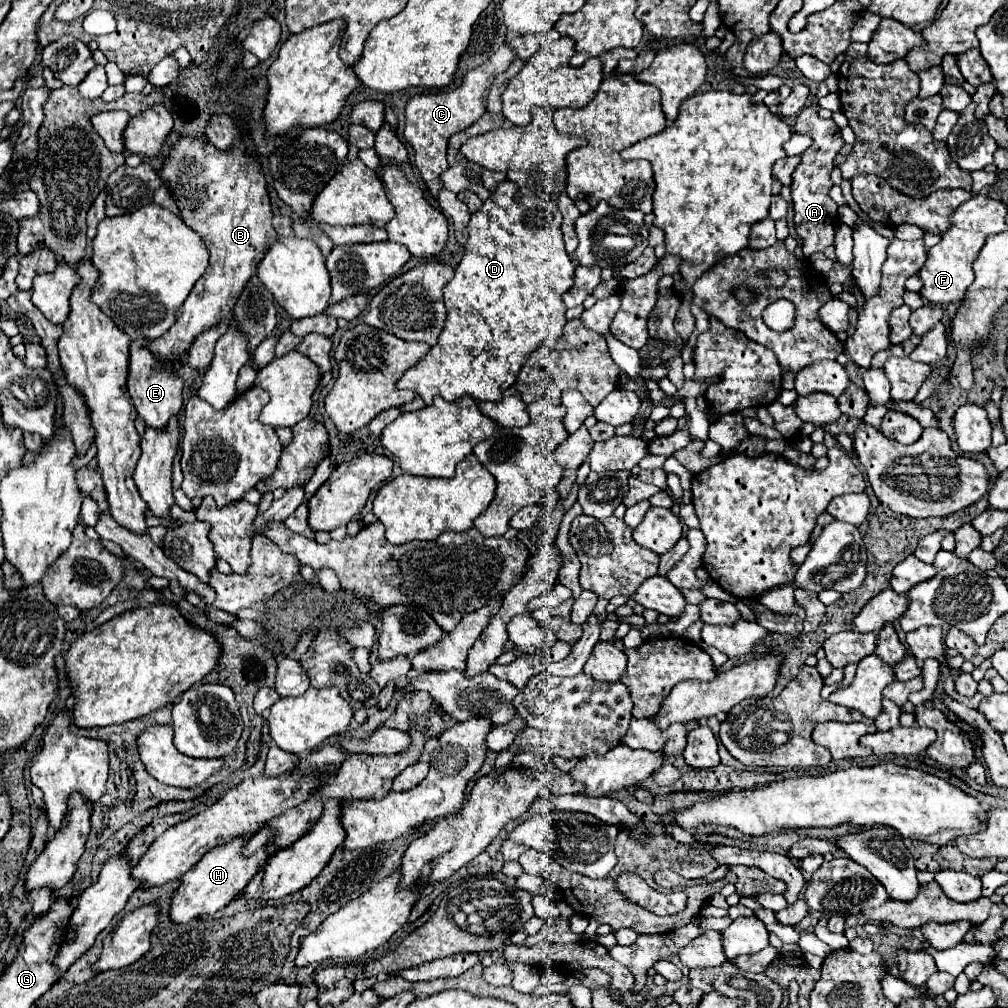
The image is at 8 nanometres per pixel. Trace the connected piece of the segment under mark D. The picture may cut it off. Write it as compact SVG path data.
M510 180L496 186L482 208L472 214L468 224L470 238L464 248L464 256L456 266L454 278L444 286L444 304L448 312L444 330L424 360L408 368L396 382L398 388L414 390L426 404L432 404L434 396L442 396L444 400L458 400L462 396L488 402L502 400L502 392L516 382L528 354L544 342L552 346L566 324L562 294L574 284L572 274L576 264L564 250L560 222L562 214L554 202L532 196L522 196L518 200L512 192Z

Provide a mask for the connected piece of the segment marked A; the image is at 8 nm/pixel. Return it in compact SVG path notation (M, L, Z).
M804 108L798 118L794 132L812 136L814 144L804 150L802 162L792 174L792 202L794 202L794 224L796 232L802 238L802 252L804 256L812 256L814 252L824 252L824 248L834 244L834 228L838 222L838 204L828 196L832 188L830 172L834 168L834 158L838 150L842 148L844 140L840 136L840 130L832 120L824 120L818 116L814 108Z

